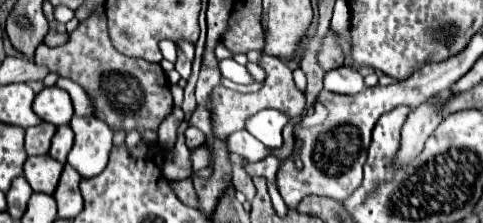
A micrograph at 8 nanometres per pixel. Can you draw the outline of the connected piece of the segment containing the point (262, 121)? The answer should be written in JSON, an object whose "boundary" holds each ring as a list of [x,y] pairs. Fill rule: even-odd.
{"boundary":[[[265,109],[265,111],[251,115],[245,121],[245,129],[267,147],[281,147],[283,145],[281,131],[287,123],[289,123],[289,117],[285,117],[283,113]]]}

